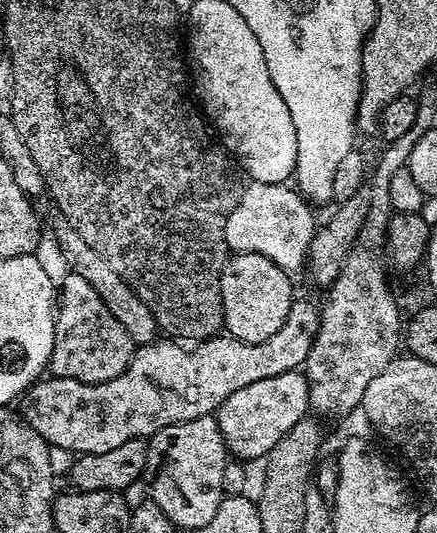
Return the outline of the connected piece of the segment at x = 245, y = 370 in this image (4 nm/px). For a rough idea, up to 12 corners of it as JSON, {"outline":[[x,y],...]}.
{"outline":[[319,307],[260,344],[137,347],[112,380],[43,377],[24,421],[103,454],[305,367]]}

